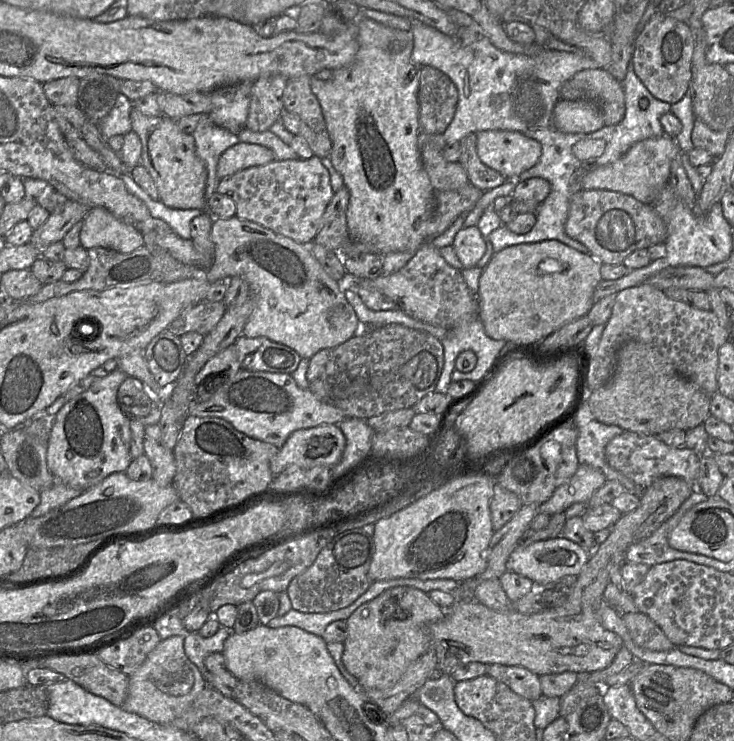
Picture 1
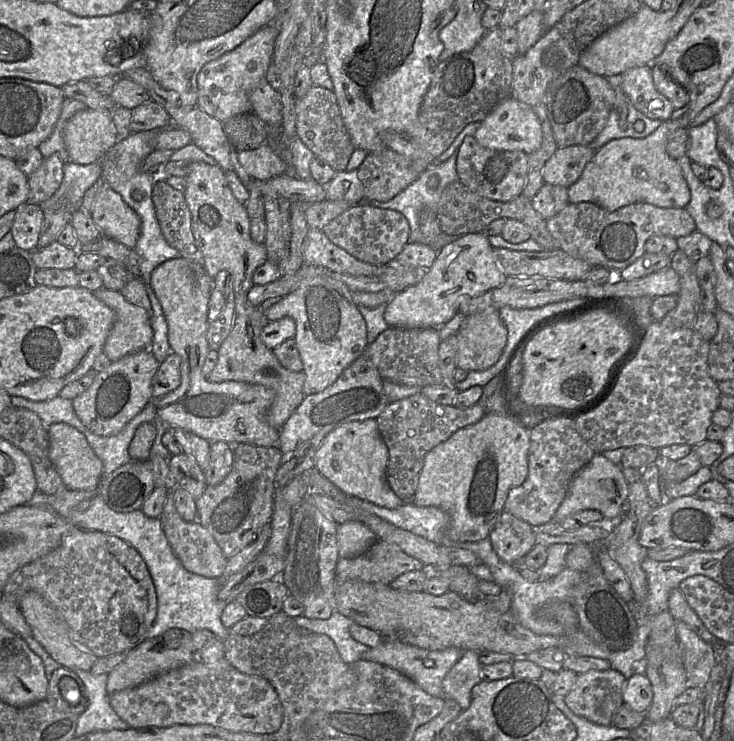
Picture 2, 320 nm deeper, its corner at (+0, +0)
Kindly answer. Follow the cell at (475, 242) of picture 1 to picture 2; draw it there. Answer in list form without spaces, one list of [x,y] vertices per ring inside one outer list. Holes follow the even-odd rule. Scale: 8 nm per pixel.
[[[480,232],[457,237],[438,251],[433,265],[420,282],[396,293],[386,305],[384,319],[389,327],[439,328],[458,313],[464,298],[475,297],[502,286],[507,277],[497,264],[494,248]]]

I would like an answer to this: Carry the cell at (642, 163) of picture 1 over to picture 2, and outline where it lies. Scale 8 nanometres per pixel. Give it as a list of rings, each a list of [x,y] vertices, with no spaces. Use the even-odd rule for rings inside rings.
[[[687,111],[685,114],[683,114],[678,119],[670,118],[669,120],[662,122],[662,124],[654,132],[652,132],[650,135],[648,135],[645,138],[642,138],[642,139],[620,138],[620,139],[611,140],[606,145],[604,145],[602,148],[595,151],[594,156],[585,166],[579,179],[574,184],[572,184],[570,187],[568,187],[569,202],[570,203],[592,202],[604,208],[605,210],[611,211],[611,212],[623,206],[627,206],[627,205],[639,203],[639,202],[652,204],[654,206],[661,207],[661,208],[686,208],[690,200],[690,190],[688,188],[688,185],[686,183],[686,180],[683,176],[682,170],[678,162],[667,154],[666,144],[671,134],[673,134],[679,129],[687,130],[691,122],[692,120],[689,121],[688,119],[688,111]]]

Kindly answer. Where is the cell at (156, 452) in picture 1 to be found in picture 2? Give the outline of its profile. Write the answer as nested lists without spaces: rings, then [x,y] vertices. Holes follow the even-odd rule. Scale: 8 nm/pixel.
[[[176,485],[168,490],[163,511],[159,517],[164,534],[174,554],[188,571],[208,578],[221,579],[224,574],[227,558],[211,533],[198,520],[186,522],[180,517],[174,504],[173,492],[177,487]]]

